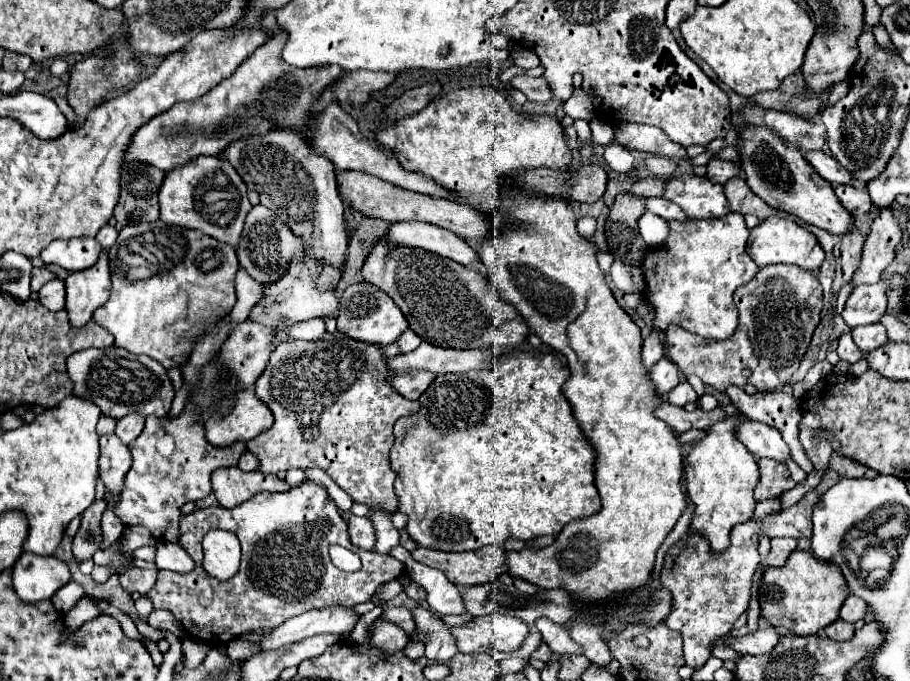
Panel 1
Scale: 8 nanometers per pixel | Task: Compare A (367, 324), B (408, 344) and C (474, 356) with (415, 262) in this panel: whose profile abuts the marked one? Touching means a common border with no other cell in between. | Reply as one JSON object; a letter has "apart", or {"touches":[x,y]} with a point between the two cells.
{"A":{"touches":[390,298]},"B":{"touches":[415,332]},"C":{"touches":[452,347]}}

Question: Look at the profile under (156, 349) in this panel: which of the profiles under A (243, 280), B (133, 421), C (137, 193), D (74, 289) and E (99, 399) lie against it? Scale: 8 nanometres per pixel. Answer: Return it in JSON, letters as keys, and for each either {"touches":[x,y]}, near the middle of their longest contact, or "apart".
{"A":{"touches":[235,290]},"B":"apart","C":{"touches":[140,222]},"D":{"touches":[109,288]},"E":{"touches":[141,354]}}

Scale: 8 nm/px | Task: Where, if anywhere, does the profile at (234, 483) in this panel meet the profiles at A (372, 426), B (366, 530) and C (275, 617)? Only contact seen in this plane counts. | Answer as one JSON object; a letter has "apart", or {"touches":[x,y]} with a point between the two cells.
{"A":{"touches":[264,473]},"B":"apart","C":{"touches":[253,496]}}

